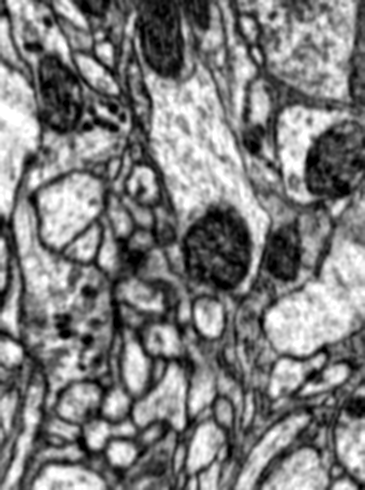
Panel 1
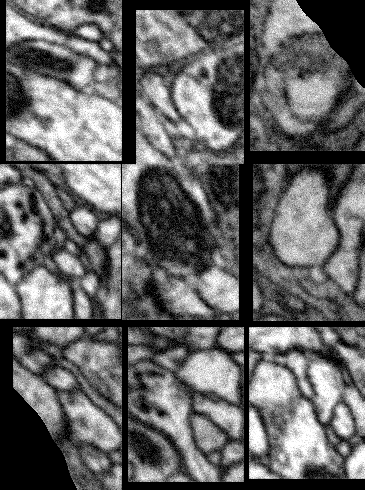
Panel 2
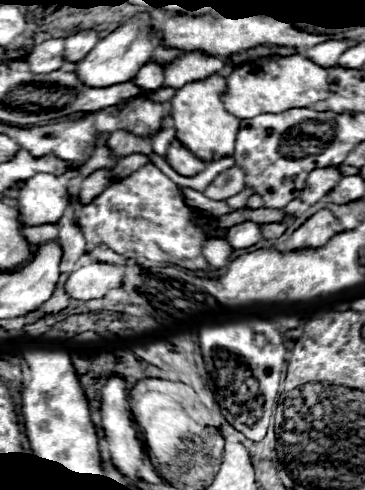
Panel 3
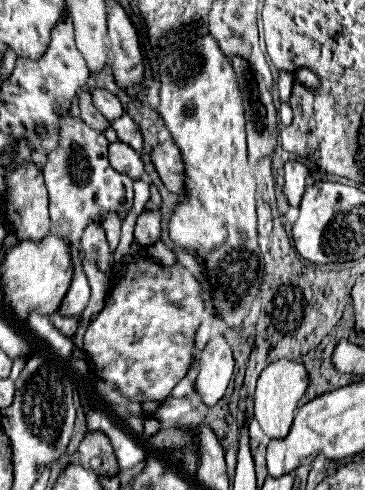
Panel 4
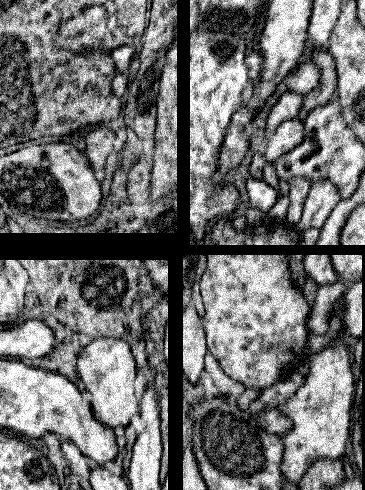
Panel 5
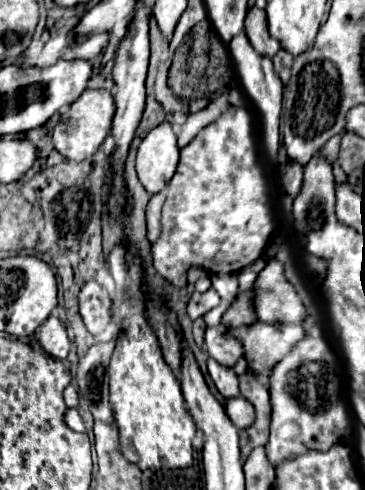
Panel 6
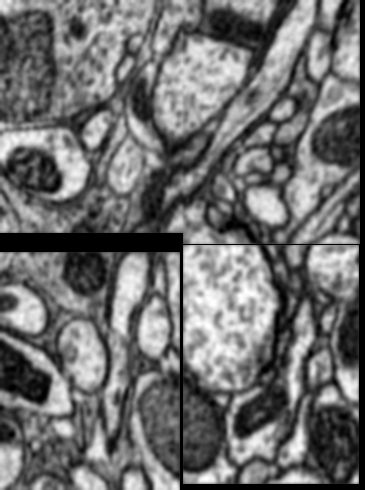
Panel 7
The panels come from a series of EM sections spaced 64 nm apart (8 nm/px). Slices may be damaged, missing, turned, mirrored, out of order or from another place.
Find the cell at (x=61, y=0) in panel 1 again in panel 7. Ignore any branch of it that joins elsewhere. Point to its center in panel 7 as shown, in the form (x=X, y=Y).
(x=284, y=108)

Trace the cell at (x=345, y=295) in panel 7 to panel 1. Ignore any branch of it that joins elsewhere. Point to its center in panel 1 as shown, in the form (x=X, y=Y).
(x=71, y=205)

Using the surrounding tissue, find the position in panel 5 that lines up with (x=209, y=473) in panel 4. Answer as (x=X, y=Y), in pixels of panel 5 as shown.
(x=193, y=463)

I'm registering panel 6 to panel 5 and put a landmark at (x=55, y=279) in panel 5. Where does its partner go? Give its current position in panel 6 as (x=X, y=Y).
(x=28, y=219)

